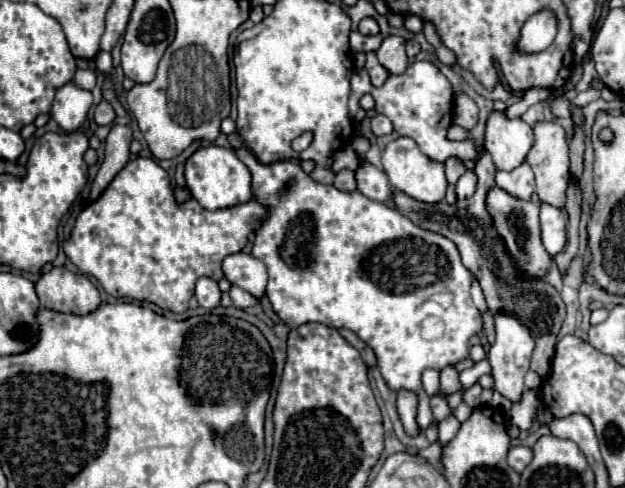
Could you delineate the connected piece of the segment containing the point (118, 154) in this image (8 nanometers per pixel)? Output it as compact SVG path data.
M113 125L111 133L107 137L105 143L105 159L101 163L101 169L93 181L93 189L91 189L89 199L97 200L101 193L105 191L105 187L113 181L113 177L125 167L125 163L129 161L129 143L133 139L133 131L131 127L123 127L123 125Z

